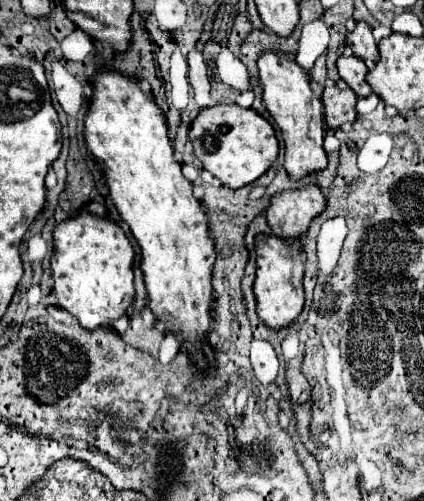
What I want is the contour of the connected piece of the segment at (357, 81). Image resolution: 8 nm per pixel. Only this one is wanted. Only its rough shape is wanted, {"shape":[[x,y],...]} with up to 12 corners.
{"shape":[[354,55],[338,59],[338,73],[348,87],[366,97],[368,67]]}

